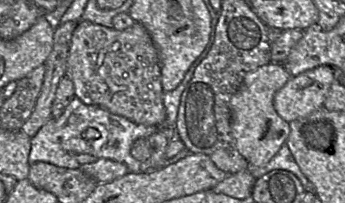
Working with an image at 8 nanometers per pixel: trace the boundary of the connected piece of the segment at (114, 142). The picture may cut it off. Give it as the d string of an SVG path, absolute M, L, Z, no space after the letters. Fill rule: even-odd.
M212 30L210 42L191 65L182 82L174 90L164 93L163 104L166 110L166 119L162 124L154 126L136 124L129 119L113 114L100 106L87 105L75 96L59 118L51 118L44 126L40 128L36 135L31 138L31 150L29 154L31 164L45 162L58 167L74 169L80 168L81 165L78 163L76 155L91 154L98 159L121 159L131 167L132 171L139 170L141 162L137 161L130 154L133 143L139 138L147 139L150 135L160 130L168 127L174 127L177 119L181 95L193 77L196 67L209 53L213 44L213 39L214 33ZM88 128L98 130L100 136L98 138L85 139L83 134Z

